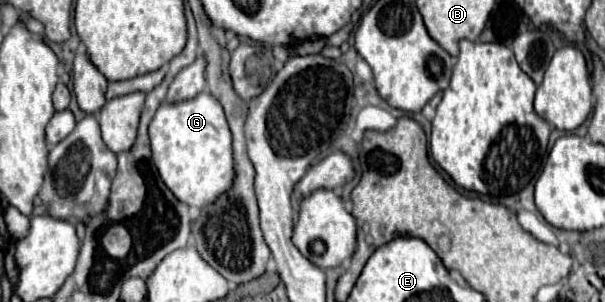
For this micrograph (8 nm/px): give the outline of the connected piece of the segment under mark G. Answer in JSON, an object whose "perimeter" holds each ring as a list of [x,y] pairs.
{"perimeter":[[[199,94],[193,100],[167,104],[163,102],[149,124],[149,138],[153,150],[153,162],[159,170],[165,186],[175,194],[175,198],[187,206],[205,208],[213,204],[221,194],[225,194],[235,182],[235,160],[231,150],[231,130],[223,114],[223,106],[211,94]]]}

